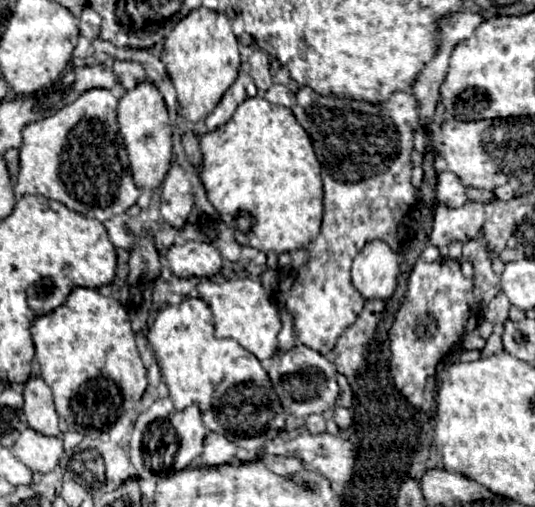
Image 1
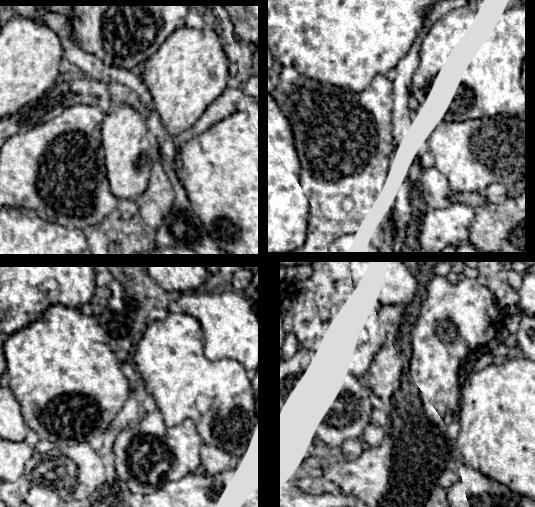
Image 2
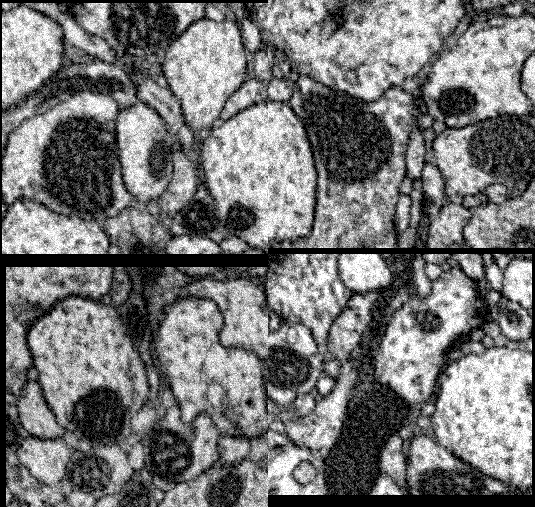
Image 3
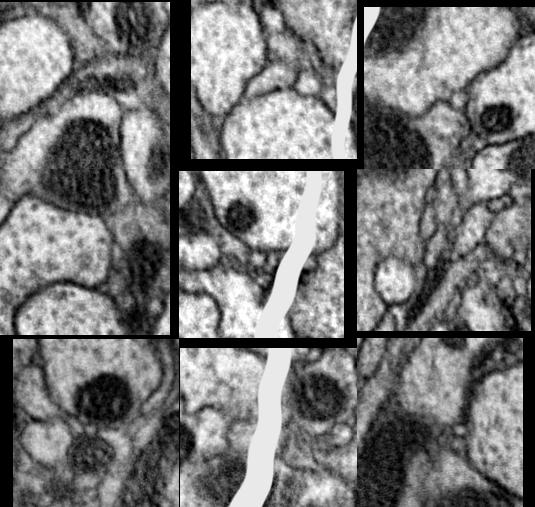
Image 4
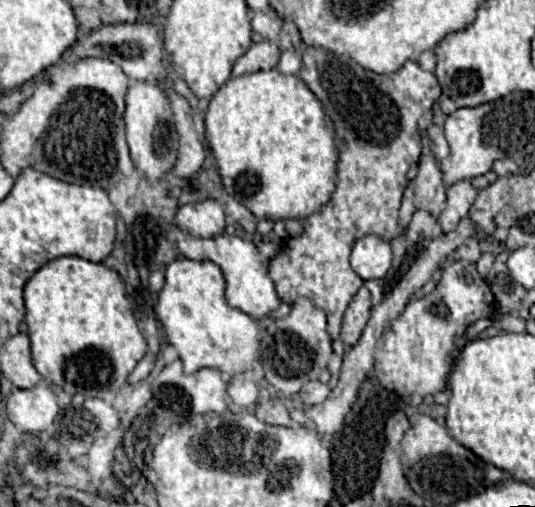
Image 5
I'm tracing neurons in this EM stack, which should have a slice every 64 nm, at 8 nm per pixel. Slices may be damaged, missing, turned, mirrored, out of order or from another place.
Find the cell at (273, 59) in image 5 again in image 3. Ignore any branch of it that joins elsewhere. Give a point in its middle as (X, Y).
(252, 92)

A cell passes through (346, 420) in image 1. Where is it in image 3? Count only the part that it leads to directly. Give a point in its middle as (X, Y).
(326, 385)

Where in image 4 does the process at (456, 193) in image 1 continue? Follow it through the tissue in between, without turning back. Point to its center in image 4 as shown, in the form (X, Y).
(461, 179)

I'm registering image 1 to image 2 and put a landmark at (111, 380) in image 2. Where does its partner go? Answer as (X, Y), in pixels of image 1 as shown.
(130, 362)

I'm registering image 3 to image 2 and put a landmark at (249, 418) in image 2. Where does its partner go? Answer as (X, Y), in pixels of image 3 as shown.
(265, 414)

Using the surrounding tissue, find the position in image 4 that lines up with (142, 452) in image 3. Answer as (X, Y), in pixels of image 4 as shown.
(149, 434)

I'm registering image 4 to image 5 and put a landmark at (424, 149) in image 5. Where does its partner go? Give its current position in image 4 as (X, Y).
(441, 173)

